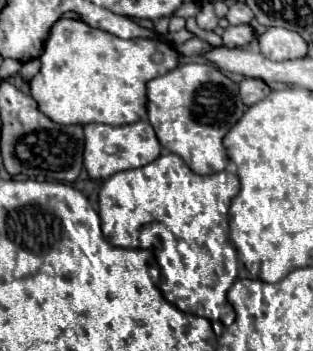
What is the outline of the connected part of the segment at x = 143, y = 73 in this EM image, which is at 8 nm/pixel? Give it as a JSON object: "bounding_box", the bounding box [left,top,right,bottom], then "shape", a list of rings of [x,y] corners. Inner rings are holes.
{"bounding_box":[30,19,178,125],"shape":[[[58,19],[44,43],[40,55],[40,71],[30,79],[30,95],[36,99],[40,111],[58,125],[128,125],[146,119],[146,83],[154,77],[166,75],[178,65],[178,51],[168,43],[154,39],[120,39],[102,29],[94,29],[82,21]],[[154,53],[162,53],[162,61],[152,61]]]}

